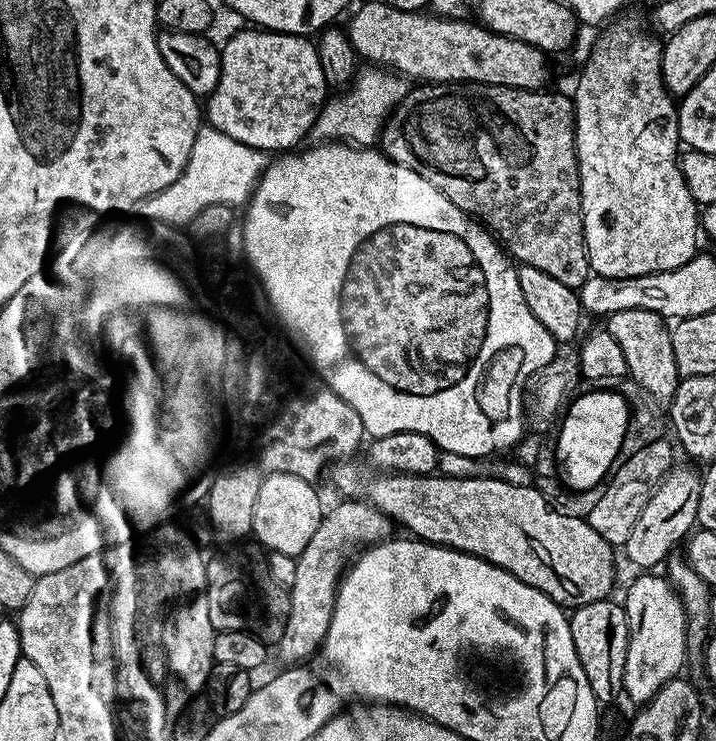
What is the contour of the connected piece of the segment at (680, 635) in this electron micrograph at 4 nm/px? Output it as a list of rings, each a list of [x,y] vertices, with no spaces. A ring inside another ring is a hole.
[[[640,574],[636,581],[628,588],[628,593],[622,597],[622,603],[626,610],[626,618],[628,619],[628,649],[626,650],[626,674],[624,675],[624,691],[625,697],[636,703],[636,706],[647,704],[650,698],[654,698],[654,694],[658,694],[658,690],[662,690],[662,686],[666,686],[666,682],[677,679],[681,675],[680,672],[686,668],[688,659],[688,647],[686,646],[686,638],[688,637],[688,616],[684,613],[684,607],[677,596],[675,590],[667,579],[660,574]]]

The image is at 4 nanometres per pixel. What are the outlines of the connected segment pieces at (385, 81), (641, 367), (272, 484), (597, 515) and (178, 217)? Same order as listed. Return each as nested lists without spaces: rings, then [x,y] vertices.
[[[380,66],[361,67],[347,90],[333,95],[336,96],[333,100],[332,97],[325,99],[311,135],[320,142],[347,142],[357,148],[373,147],[384,130],[385,120],[396,111],[409,91],[410,84],[405,77]]]
[[[622,310],[607,317],[606,330],[618,341],[618,346],[622,346],[622,355],[626,358],[626,366],[634,382],[642,386],[657,405],[671,405],[682,377],[678,362],[674,362],[669,321],[650,310]]]
[[[274,472],[265,475],[258,490],[258,502],[254,505],[254,540],[265,544],[268,552],[300,556],[310,543],[310,538],[314,538],[314,530],[318,530],[326,511],[325,505],[320,505],[316,487],[313,481],[294,478],[294,474]]]
[[[668,438],[650,442],[632,458],[619,461],[618,467],[603,485],[604,493],[593,502],[592,509],[586,512],[588,525],[598,530],[598,534],[602,534],[602,538],[606,538],[608,544],[622,546],[626,538],[630,538],[630,530],[634,530],[634,522],[638,522],[638,514],[642,514],[652,491],[660,485],[664,475],[674,466],[671,443],[673,444],[673,441]]]
[[[202,126],[194,138],[194,146],[190,150],[190,158],[186,162],[182,174],[178,174],[178,178],[174,182],[170,182],[170,186],[166,186],[166,190],[158,190],[158,194],[154,194],[137,204],[134,209],[135,215],[145,216],[148,219],[145,221],[155,222],[160,226],[177,226],[176,224],[188,226],[206,206],[247,205],[252,191],[256,189],[256,184],[260,181],[261,172],[268,167],[269,163],[269,157],[256,148],[251,148],[234,138],[230,138],[230,134],[226,134],[222,130],[211,126]]]

